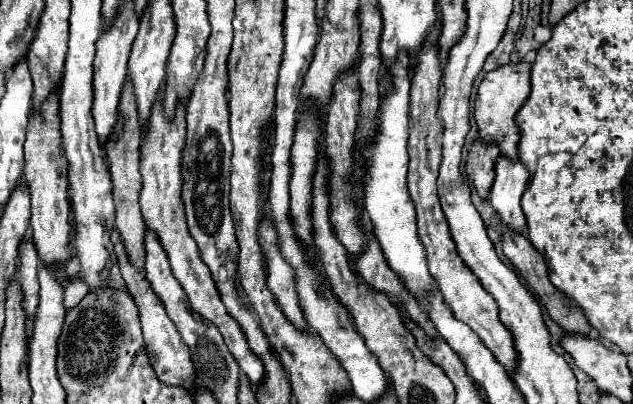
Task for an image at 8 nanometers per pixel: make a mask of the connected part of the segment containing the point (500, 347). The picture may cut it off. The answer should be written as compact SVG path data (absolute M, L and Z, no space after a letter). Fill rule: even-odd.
M437 20L437 34L433 34L433 42L425 46L421 52L421 58L417 58L417 70L411 78L411 134L407 142L407 152L409 152L409 174L407 174L407 186L411 200L415 202L417 210L417 232L419 240L425 246L427 252L427 266L431 276L435 278L445 304L449 304L453 316L461 322L465 322L479 338L481 342L493 352L497 362L513 376L513 372L519 366L519 354L513 346L513 334L499 322L499 308L493 300L493 296L481 286L479 278L465 266L461 256L455 250L455 242L451 240L449 226L445 222L439 196L437 196L437 172L441 164L441 118L437 114L439 108L439 96L441 96L441 62L437 56L437 38L439 38L441 24Z

